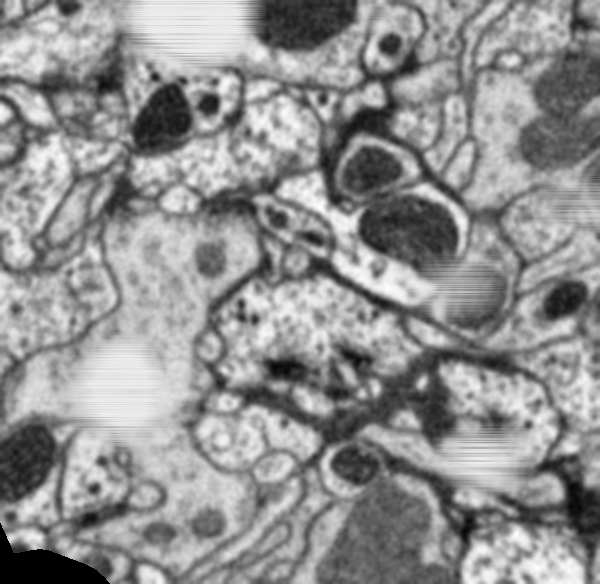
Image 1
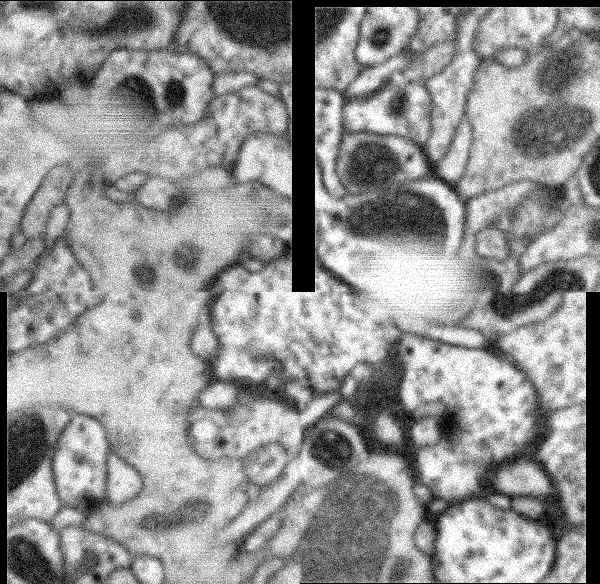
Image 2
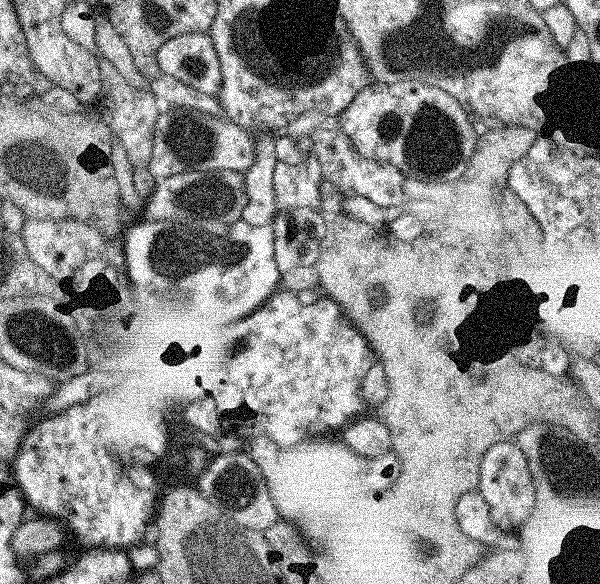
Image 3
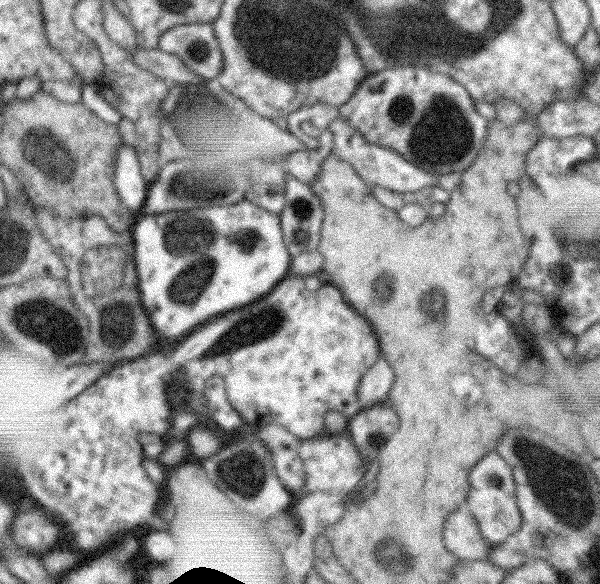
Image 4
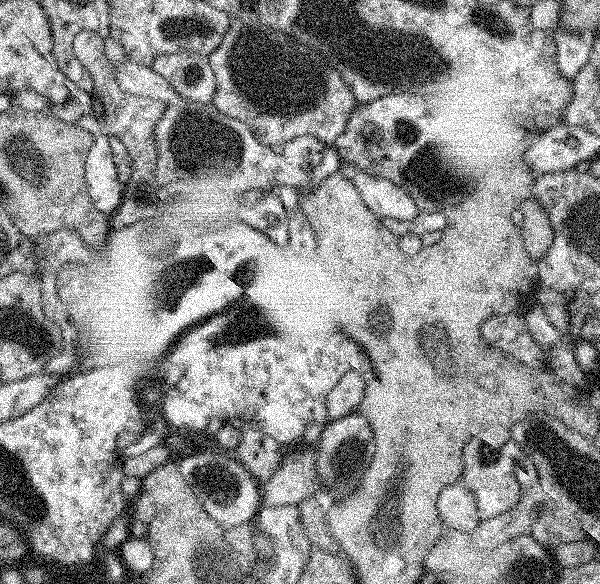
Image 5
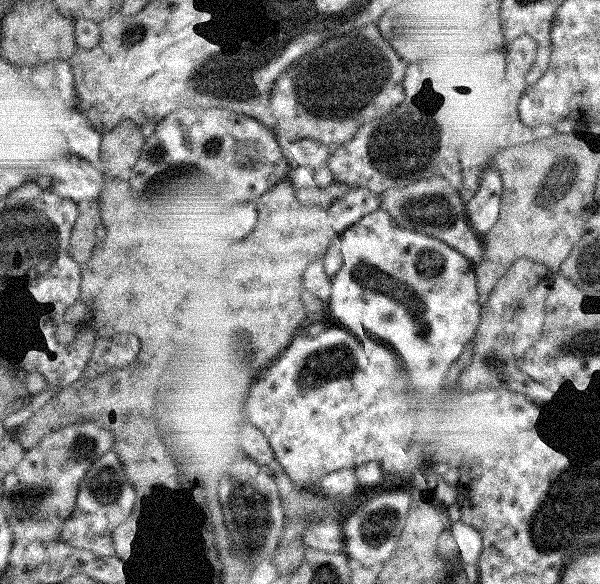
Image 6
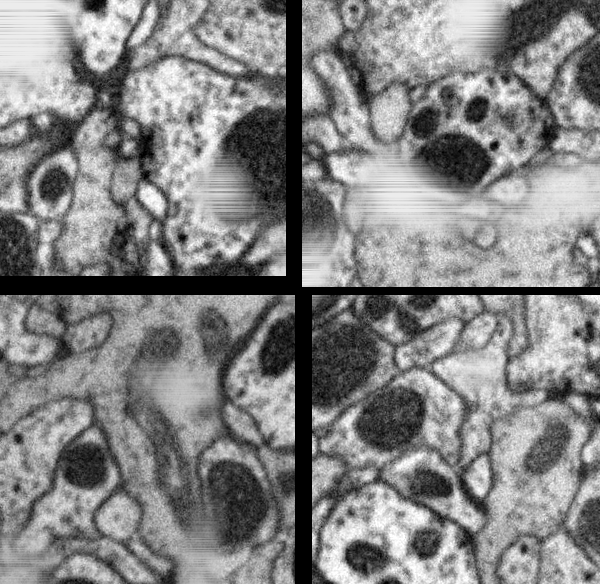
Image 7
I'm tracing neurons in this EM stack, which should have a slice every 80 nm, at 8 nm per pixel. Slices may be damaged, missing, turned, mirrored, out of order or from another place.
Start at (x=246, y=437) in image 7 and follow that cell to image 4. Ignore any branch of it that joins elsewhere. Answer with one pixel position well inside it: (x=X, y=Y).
(x=375, y=382)

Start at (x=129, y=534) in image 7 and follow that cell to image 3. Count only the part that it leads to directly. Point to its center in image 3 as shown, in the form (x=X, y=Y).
(x=470, y=511)

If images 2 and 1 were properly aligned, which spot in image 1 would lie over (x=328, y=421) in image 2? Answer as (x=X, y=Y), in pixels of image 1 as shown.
(x=360, y=437)

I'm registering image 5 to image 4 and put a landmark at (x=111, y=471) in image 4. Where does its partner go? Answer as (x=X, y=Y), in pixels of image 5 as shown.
(x=88, y=475)

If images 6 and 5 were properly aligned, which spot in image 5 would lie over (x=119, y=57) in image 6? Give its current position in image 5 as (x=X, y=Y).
(x=501, y=41)

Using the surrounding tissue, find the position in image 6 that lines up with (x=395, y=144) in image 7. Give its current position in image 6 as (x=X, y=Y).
(x=129, y=171)

